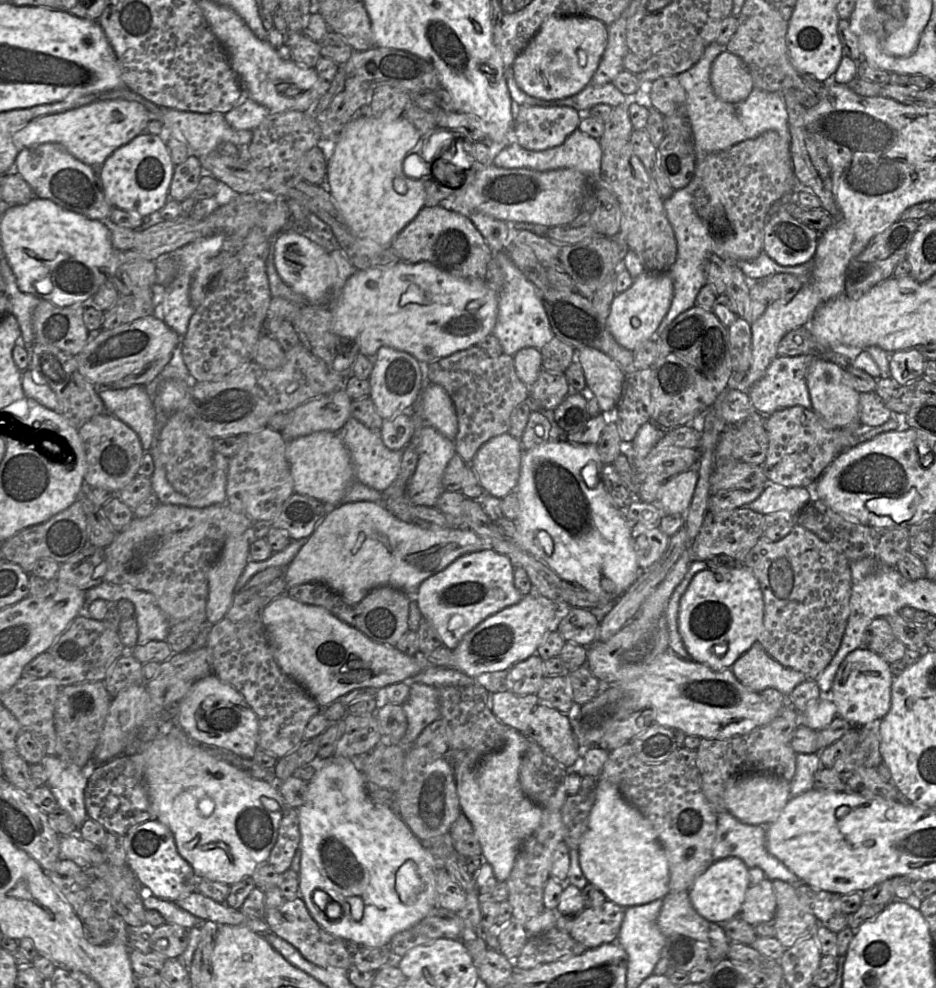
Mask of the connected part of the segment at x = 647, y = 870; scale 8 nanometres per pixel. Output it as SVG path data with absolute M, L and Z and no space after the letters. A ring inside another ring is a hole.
M597 777L594 801L589 813L588 826L579 845L579 863L588 883L598 888L608 901L628 908L663 899L670 892L669 866L666 853L651 822L623 798L608 779Z

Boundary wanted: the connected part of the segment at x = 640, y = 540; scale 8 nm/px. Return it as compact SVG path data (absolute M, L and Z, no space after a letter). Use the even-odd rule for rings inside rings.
M628 521L639 569L644 571L658 561L666 551L670 538L658 527Z

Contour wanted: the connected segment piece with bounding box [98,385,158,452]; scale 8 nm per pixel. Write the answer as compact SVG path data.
M145 386L99 388L98 395L107 412L128 425L139 437L143 450L149 451L158 413Z

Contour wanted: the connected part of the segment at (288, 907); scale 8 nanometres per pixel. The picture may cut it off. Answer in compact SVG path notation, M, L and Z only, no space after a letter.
M300 896L285 900L279 907L265 907L265 921L270 930L278 937L294 946L302 956L320 967L335 967L349 970L353 965L352 954L346 948L346 940L326 932L310 915Z

